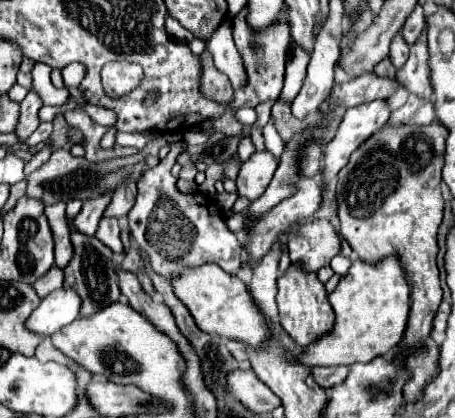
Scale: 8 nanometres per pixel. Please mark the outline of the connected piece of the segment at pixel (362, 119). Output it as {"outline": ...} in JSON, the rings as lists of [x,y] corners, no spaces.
{"outline":[[[373,100],[373,102],[369,102],[369,104],[361,104],[361,106],[355,106],[355,108],[347,108],[347,110],[345,110],[345,116],[343,116],[339,128],[337,128],[335,138],[333,138],[331,142],[325,144],[325,148],[323,148],[323,154],[325,154],[325,166],[323,166],[323,184],[325,184],[325,194],[323,194],[323,198],[331,201],[334,211],[337,209],[337,204],[336,193],[331,190],[333,176],[337,176],[337,172],[339,172],[339,170],[349,162],[351,152],[357,150],[361,142],[365,142],[373,132],[381,130],[383,124],[387,124],[389,114],[391,114],[391,110],[389,110],[387,100]]]}

